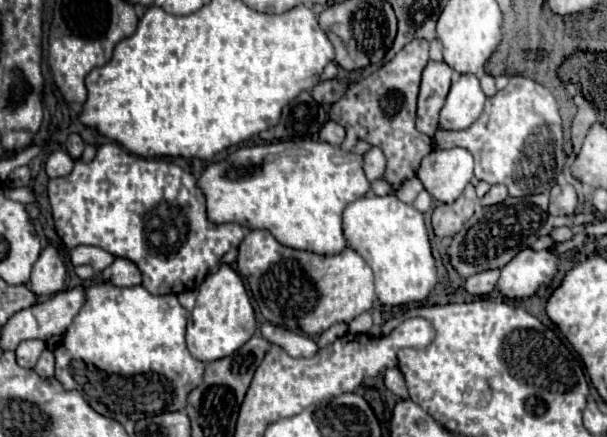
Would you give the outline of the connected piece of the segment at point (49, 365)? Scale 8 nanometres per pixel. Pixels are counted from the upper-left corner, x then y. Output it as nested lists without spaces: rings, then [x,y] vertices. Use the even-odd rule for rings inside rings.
[[[46,348],[46,350],[40,354],[38,364],[34,366],[34,370],[36,370],[36,374],[38,374],[40,378],[44,378],[44,380],[48,380],[48,378],[54,376],[54,354],[52,354],[52,350]]]

